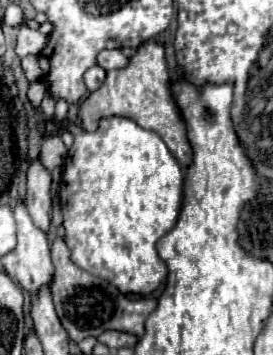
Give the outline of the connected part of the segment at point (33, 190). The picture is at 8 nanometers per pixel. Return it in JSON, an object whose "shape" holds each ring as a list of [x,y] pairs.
{"shape":[[[39,157],[27,169],[27,207],[37,227],[47,231],[51,223],[51,173]]]}

